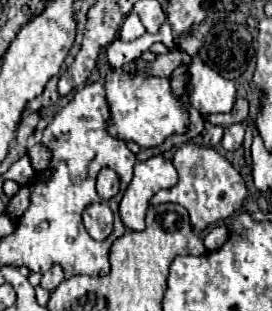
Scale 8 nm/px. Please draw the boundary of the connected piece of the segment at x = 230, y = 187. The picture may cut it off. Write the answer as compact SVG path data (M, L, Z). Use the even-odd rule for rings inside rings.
M186 142L176 150L176 170L178 170L178 184L170 190L160 190L152 204L166 204L174 202L188 210L192 226L196 232L204 232L210 224L232 216L246 198L246 186L238 170L214 148L206 148L194 142Z

